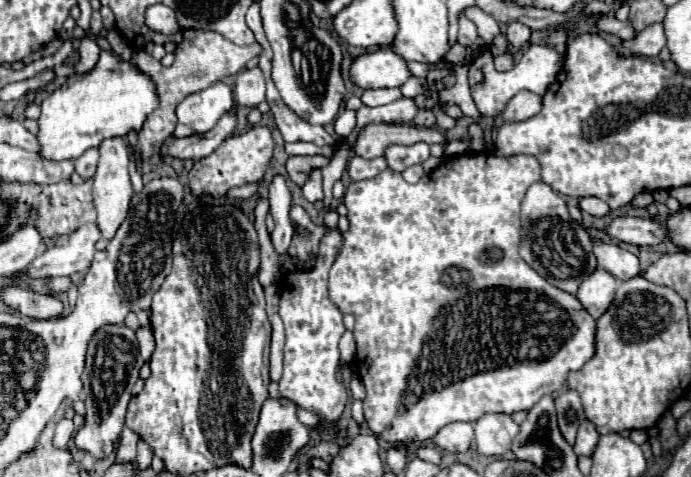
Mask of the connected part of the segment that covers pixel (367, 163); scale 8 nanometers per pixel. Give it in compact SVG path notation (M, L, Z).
M351 158L349 160L349 176L351 180L365 180L365 178L373 178L379 172L383 172L387 168L385 158L373 158L373 160L365 160L365 158Z

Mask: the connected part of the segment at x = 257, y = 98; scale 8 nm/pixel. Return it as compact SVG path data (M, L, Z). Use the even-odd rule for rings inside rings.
M261 68L241 70L235 80L235 94L241 106L257 106L265 100L265 78Z

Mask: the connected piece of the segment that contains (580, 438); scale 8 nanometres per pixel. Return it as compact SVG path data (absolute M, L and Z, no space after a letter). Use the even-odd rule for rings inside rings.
M583 420L583 424L579 426L579 432L577 432L575 454L577 456L591 456L595 450L595 444L599 442L599 436L601 434L597 432L597 428L589 420Z

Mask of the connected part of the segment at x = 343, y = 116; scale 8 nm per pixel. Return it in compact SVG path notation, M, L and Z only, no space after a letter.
M341 110L339 112L339 116L337 116L337 120L335 120L335 124L333 124L333 128L335 128L335 132L339 134L339 136L349 136L351 134L351 130L355 128L355 110Z

